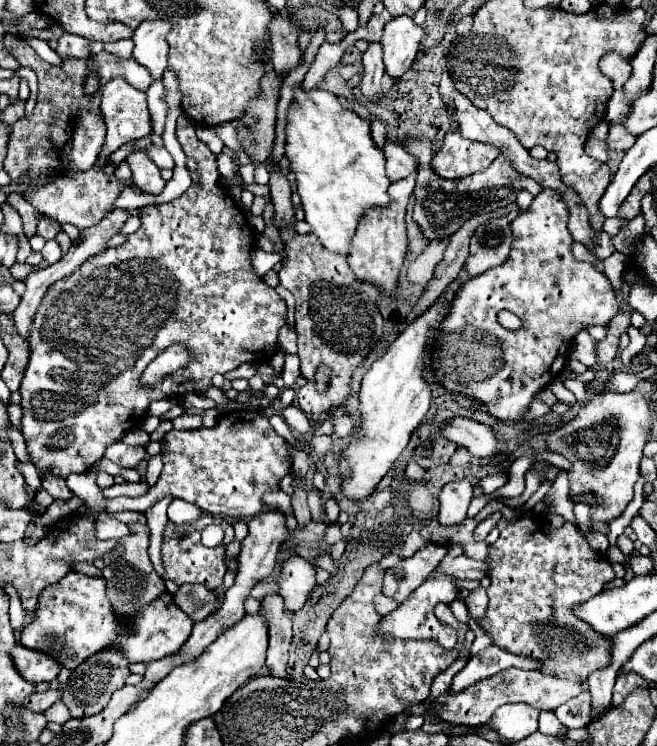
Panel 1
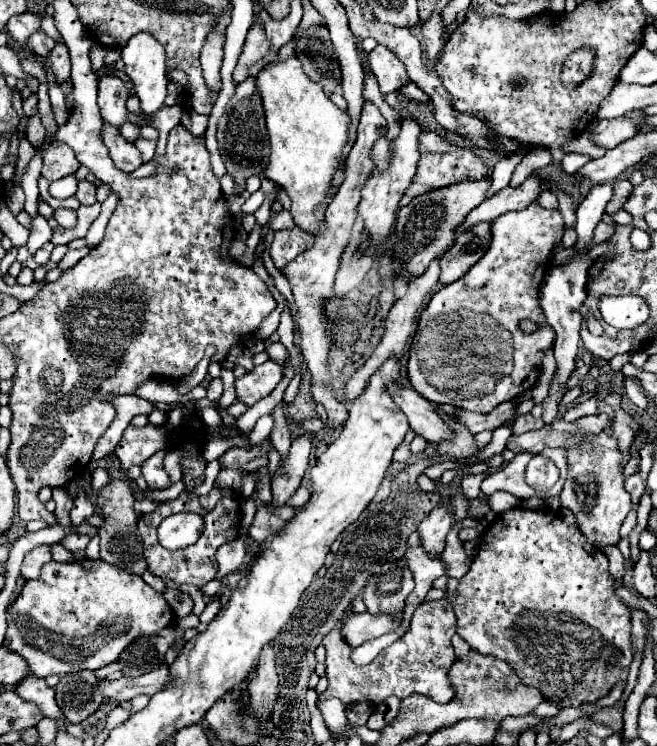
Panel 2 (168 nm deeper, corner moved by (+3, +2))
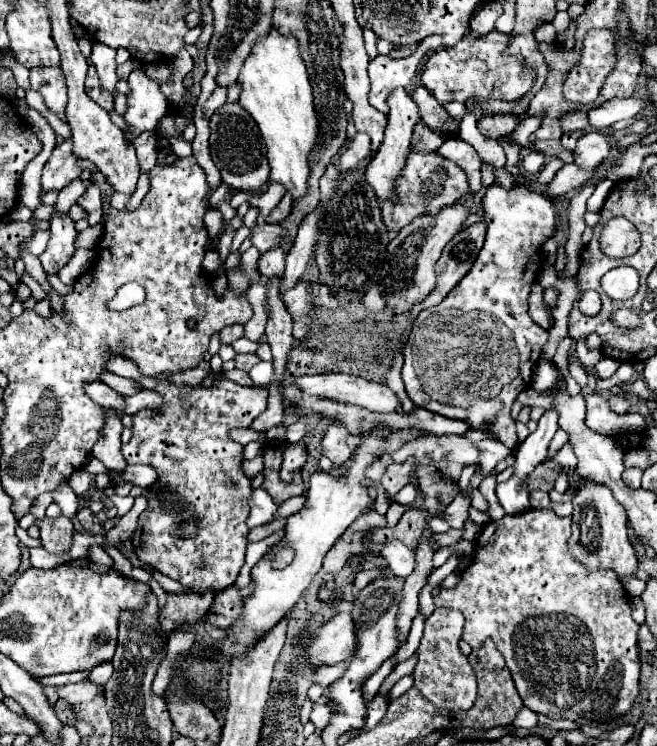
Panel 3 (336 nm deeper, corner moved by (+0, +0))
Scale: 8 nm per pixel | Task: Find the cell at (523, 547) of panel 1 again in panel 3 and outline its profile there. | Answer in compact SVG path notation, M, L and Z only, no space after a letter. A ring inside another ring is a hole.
M532 508L528 512L522 512L522 514L506 514L502 520L496 520L496 522L488 522L480 534L480 538L476 540L476 552L474 552L474 560L472 564L460 574L460 582L450 588L450 590L440 590L440 594L434 598L434 604L436 606L444 606L444 608L456 608L464 614L466 618L466 624L464 624L464 634L462 634L462 640L466 640L472 648L480 648L484 644L486 638L492 638L496 648L500 650L500 654L504 656L510 672L512 672L512 678L514 678L514 684L516 684L516 690L520 694L520 698L524 700L524 706L528 706L530 710L534 710L536 714L544 714L548 718L554 718L554 720L592 720L596 724L608 724L608 722L616 722L618 718L622 718L634 704L638 692L640 692L640 686L638 686L638 678L640 678L640 658L638 658L638 648L636 648L636 638L638 638L638 624L632 620L630 616L630 604L628 604L628 594L624 592L620 580L616 578L616 574L612 574L612 570L600 570L596 574L586 576L586 570L584 566L580 566L572 554L568 554L568 536L570 536L570 524L572 524L572 518L566 516L566 518L560 518L554 514L554 510L546 508L546 510L540 510L540 508Z

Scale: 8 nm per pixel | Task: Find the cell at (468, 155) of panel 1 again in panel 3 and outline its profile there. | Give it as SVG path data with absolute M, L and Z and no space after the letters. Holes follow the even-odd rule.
M410 152L400 178L394 182L394 190L398 194L398 202L394 202L394 204L382 202L380 208L382 208L384 224L390 230L400 232L414 218L424 216L424 214L436 214L444 206L450 206L450 204L458 202L462 196L466 196L468 194L468 178L462 168L458 168L452 160L446 160L436 152L432 152L432 154Z

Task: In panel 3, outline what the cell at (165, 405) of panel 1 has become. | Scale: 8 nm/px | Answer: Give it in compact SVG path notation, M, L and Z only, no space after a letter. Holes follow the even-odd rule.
M90 382L86 384L86 394L92 396L92 400L100 406L108 406L108 408L116 408L118 416L122 416L124 410L124 396L120 396L118 392L114 392L110 386L106 386L104 382Z

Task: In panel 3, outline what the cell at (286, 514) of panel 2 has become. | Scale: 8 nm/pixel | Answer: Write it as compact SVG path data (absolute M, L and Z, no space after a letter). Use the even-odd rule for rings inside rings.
M264 488L252 490L248 504L250 504L250 516L248 516L246 524L248 524L250 528L262 526L262 524L270 522L272 516L276 514L276 510L278 510L278 506L272 502L270 494L268 494Z

